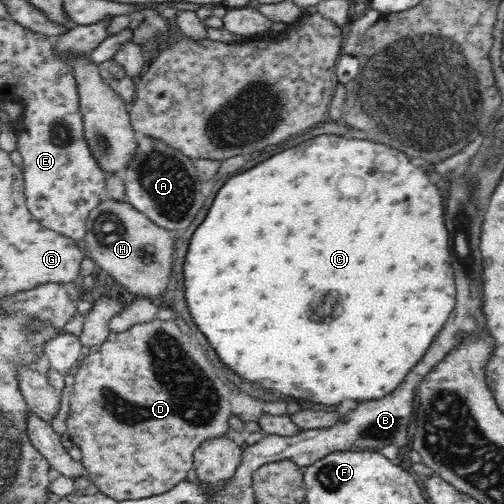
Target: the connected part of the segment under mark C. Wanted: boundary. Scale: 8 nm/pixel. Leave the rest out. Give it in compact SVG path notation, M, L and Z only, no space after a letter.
M322 134L318 138L312 138L312 140L306 140L294 148L288 148L260 164L256 164L254 168L238 174L238 176L232 176L218 192L216 192L216 198L212 200L212 206L208 208L208 214L206 218L202 220L202 224L192 232L190 236L190 242L188 242L188 250L186 250L186 256L184 256L184 302L186 302L186 308L192 316L192 322L196 324L198 332L204 334L206 340L212 350L218 354L220 362L224 362L224 366L228 370L232 370L238 378L242 378L244 382L252 382L252 384L258 384L260 387L264 387L267 390L274 390L274 392L280 392L282 396L290 396L288 390L296 388L296 390L304 390L304 392L294 392L294 401L298 402L312 402L312 404L322 404L322 406L338 406L344 400L374 400L376 398L382 398L386 396L390 390L394 390L394 386L398 386L404 376L408 374L408 370L420 360L420 356L426 352L428 344L432 342L434 334L438 332L438 328L442 328L442 324L446 322L446 316L450 314L452 306L454 306L454 278L452 278L452 266L450 266L450 254L448 254L448 234L444 230L444 224L442 224L442 208L440 208L440 194L436 190L434 184L430 184L428 188L428 178L424 176L424 172L416 166L412 166L404 154L400 154L398 150L392 150L392 148L386 148L382 144L374 144L374 142L368 142L368 140L346 140L346 138L340 138L340 136L328 136L328 134Z

